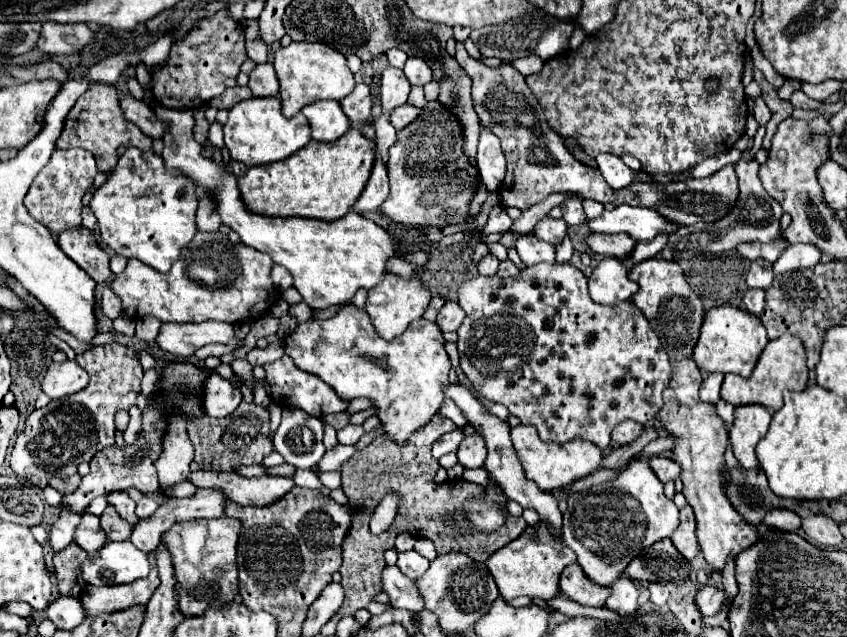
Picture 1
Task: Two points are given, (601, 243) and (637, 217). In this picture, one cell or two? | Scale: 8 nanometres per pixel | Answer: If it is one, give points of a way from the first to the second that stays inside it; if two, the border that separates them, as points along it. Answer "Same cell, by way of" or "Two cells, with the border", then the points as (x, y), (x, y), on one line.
Two cells, with the border (590, 232), (607, 234), (623, 233), (624, 235), (629, 235), (633, 240), (636, 240), (636, 242)

